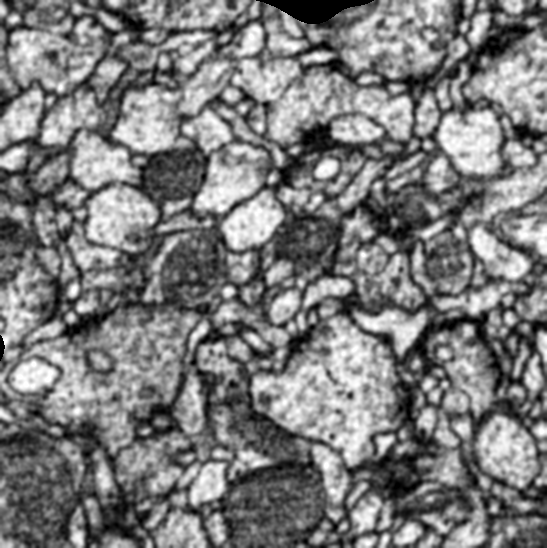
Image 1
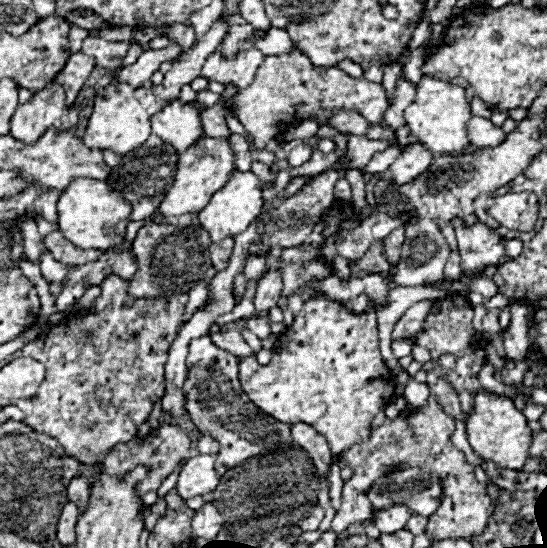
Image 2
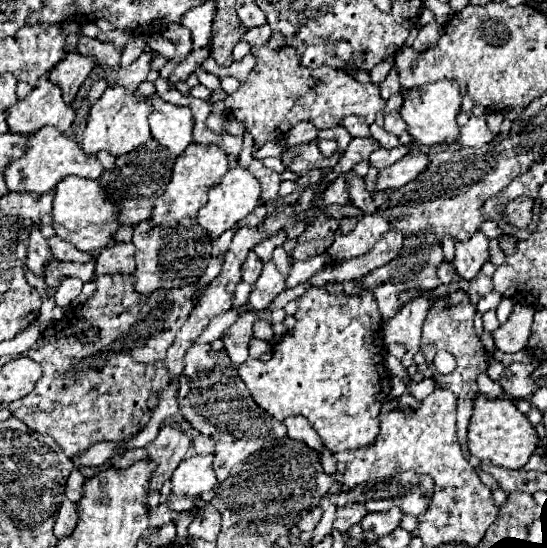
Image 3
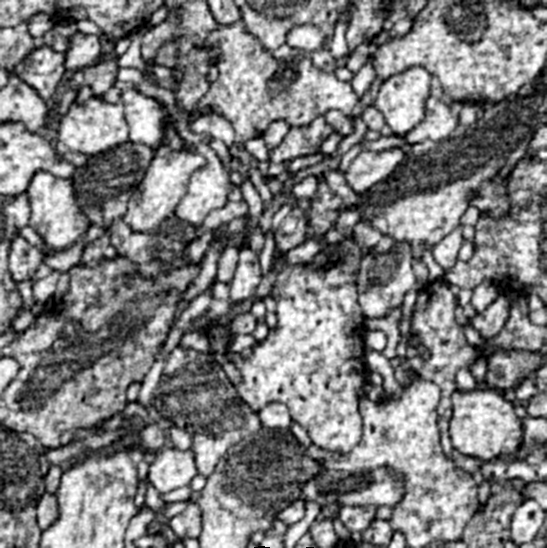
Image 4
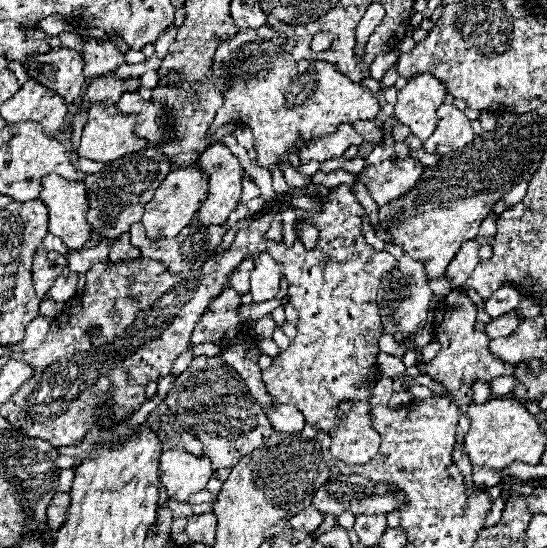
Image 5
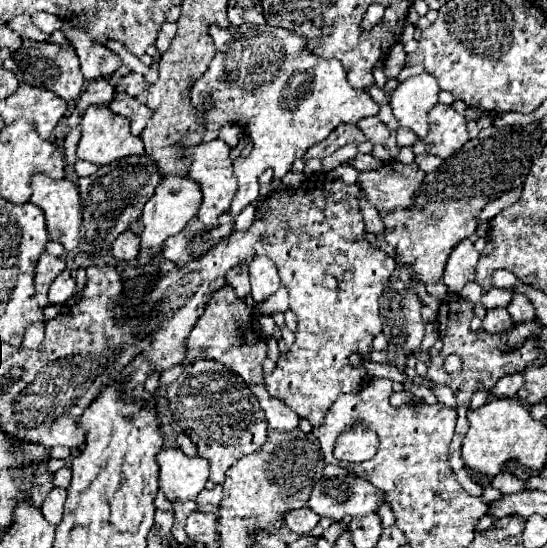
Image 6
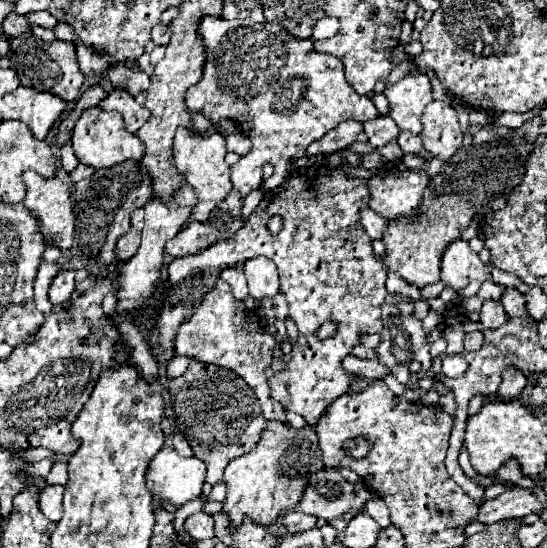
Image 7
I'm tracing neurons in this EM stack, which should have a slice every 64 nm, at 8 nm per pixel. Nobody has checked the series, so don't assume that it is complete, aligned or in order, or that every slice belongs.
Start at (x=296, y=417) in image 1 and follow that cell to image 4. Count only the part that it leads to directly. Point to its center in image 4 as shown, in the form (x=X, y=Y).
(x=313, y=362)

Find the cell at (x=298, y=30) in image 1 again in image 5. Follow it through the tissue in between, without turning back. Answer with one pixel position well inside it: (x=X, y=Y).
(x=245, y=7)

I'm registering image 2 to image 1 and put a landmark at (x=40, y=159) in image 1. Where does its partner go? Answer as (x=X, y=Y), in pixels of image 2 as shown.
(x=16, y=160)

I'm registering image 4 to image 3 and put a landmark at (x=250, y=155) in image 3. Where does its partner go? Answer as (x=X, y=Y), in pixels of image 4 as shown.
(x=228, y=149)

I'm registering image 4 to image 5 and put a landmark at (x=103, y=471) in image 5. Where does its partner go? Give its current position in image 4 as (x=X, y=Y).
(x=86, y=467)

